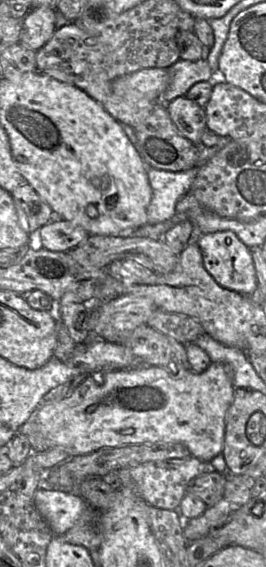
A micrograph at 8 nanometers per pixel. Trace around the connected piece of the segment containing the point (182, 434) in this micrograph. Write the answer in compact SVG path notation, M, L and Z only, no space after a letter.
M212 362L202 373L190 371L181 378L170 375L158 366L105 370L87 376L70 396L40 404L31 420L36 421L52 447L63 448L71 456L86 455L103 448L175 442L185 445L191 457L209 463L222 453L226 414L233 401L235 389L229 369L219 362Z

